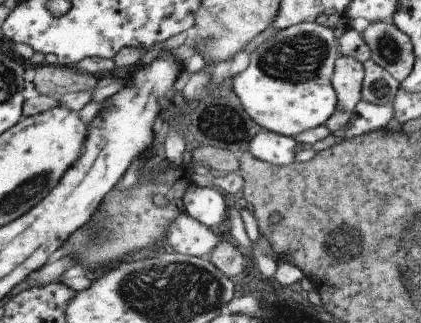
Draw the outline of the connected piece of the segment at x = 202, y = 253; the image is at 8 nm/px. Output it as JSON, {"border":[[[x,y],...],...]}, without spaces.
{"border":[[[183,212],[169,226],[167,242],[177,253],[208,259],[212,249],[220,242],[220,236]]]}

